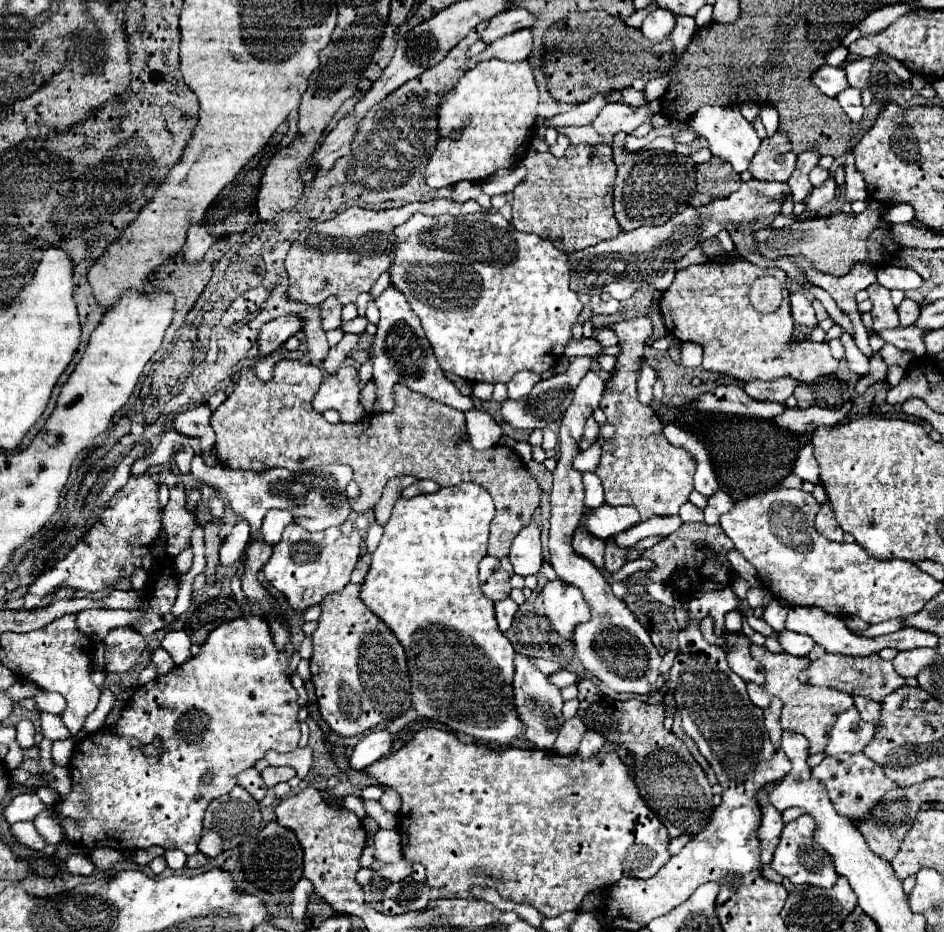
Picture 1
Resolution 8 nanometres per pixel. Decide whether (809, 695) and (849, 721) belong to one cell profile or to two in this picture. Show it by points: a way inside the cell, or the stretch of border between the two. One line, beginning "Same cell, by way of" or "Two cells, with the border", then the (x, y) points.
Two cells, with the border (825, 752), (825, 747), (829, 740), (829, 731), (833, 728), (834, 722), (837, 722), (837, 717), (851, 709), (851, 707), (855, 707)

